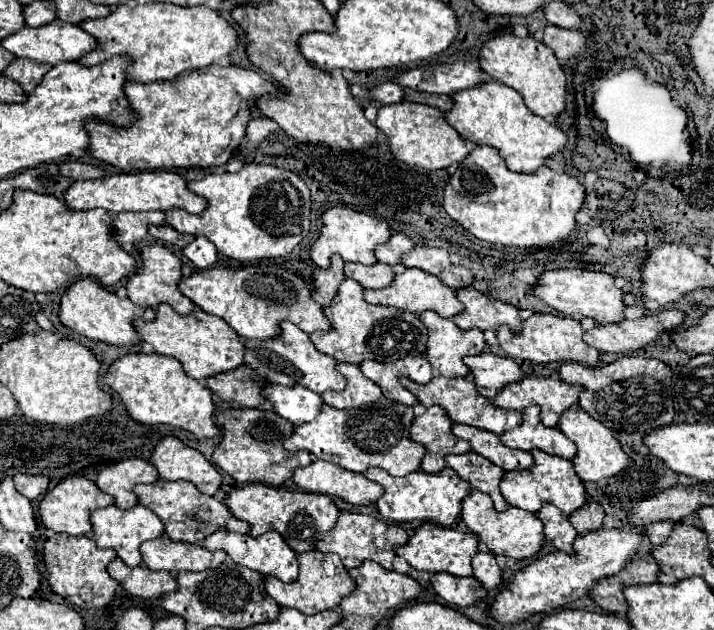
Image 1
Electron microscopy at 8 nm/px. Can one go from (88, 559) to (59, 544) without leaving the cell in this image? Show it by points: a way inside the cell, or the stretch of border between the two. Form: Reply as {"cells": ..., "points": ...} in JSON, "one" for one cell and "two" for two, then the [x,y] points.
{"cells":"one","points":[[75,547]]}

